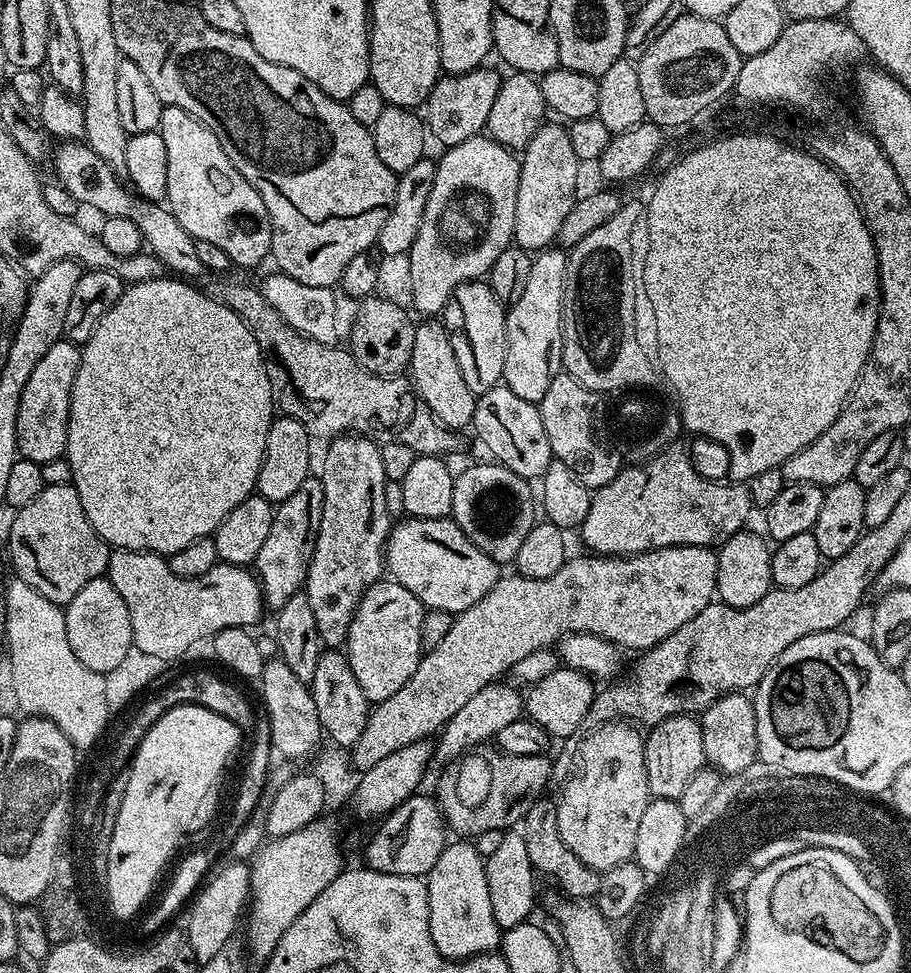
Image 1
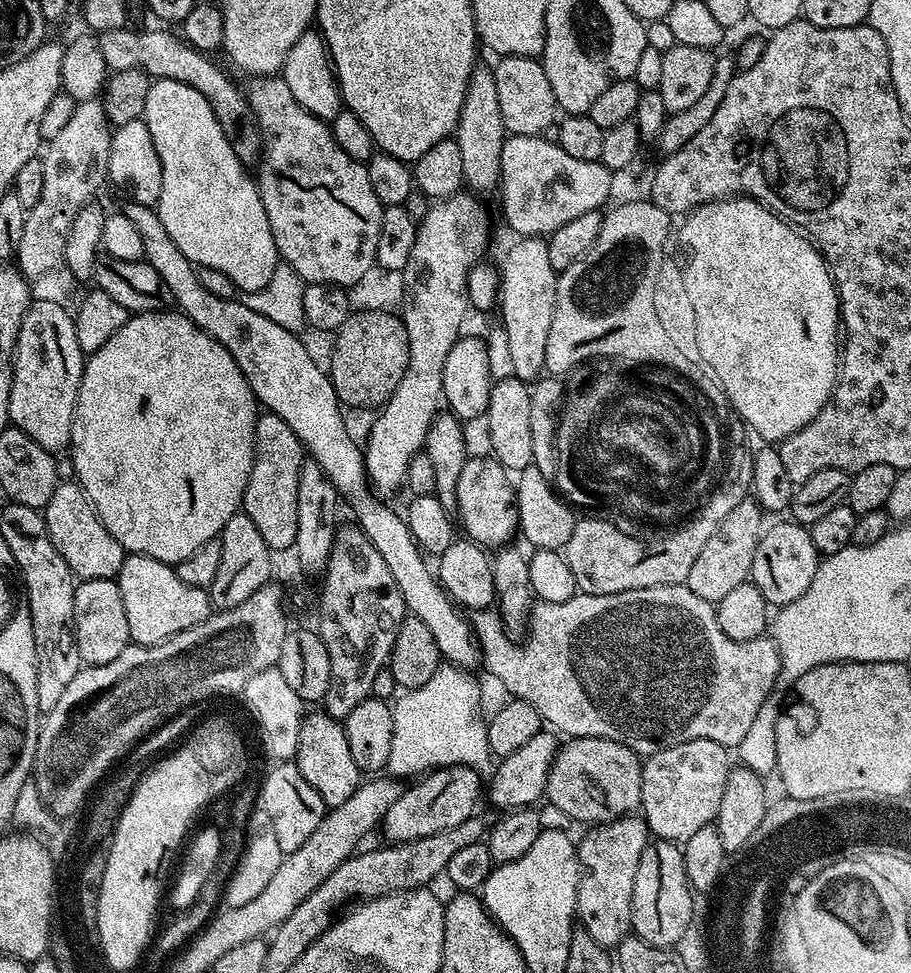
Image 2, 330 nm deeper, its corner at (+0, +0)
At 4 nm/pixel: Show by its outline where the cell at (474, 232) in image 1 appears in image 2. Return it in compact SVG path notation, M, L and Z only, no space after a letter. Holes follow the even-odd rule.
M461 190L454 196L435 201L416 229L414 250L410 250L410 262L406 262L402 273L406 301L402 319L408 335L406 374L402 374L402 382L398 382L394 394L379 409L380 417L373 422L372 429L368 432L368 445L365 443L362 448L371 487L380 494L392 492L399 484L401 487L407 481L410 462L422 451L432 421L442 408L442 366L446 366L446 354L450 354L450 346L454 346L454 342L462 335L460 327L464 324L464 315L470 312L466 294L468 271L481 263L480 254L488 248L488 212L475 199L479 200L475 195Z

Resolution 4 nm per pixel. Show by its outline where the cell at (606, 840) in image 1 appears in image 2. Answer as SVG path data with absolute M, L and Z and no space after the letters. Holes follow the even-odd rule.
M643 815L619 816L608 824L589 827L576 844L576 857L580 860L580 881L576 887L576 915L579 927L594 942L614 950L632 932L632 895L634 878L642 850L650 842L648 823Z

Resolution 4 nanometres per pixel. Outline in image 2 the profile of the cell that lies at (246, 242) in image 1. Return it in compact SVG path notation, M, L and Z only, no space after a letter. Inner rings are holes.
M153 79L146 96L142 119L150 130L150 136L153 138L154 147L161 162L162 188L154 207L162 218L162 226L166 226L166 234L170 234L170 238L174 238L178 250L182 250L182 254L186 254L188 261L196 265L197 269L209 267L212 270L222 271L241 293L262 290L262 286L266 286L266 282L270 282L270 274L274 274L277 264L281 263L280 254L276 250L274 234L270 230L270 218L266 218L266 206L262 206L260 187L256 185L253 173L245 168L244 163L238 158L238 154L234 154L234 149L230 146L226 134L222 134L222 126L218 126L218 118L204 120L204 116L192 116L192 112L160 112L160 79Z

